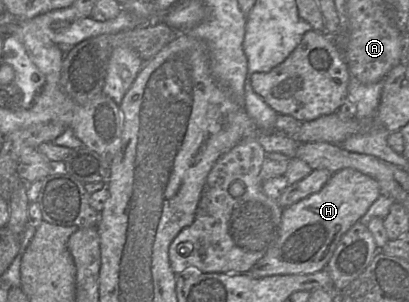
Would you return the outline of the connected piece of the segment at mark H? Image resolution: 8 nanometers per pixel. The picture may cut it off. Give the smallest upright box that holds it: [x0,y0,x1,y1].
[248,168,381,278]

